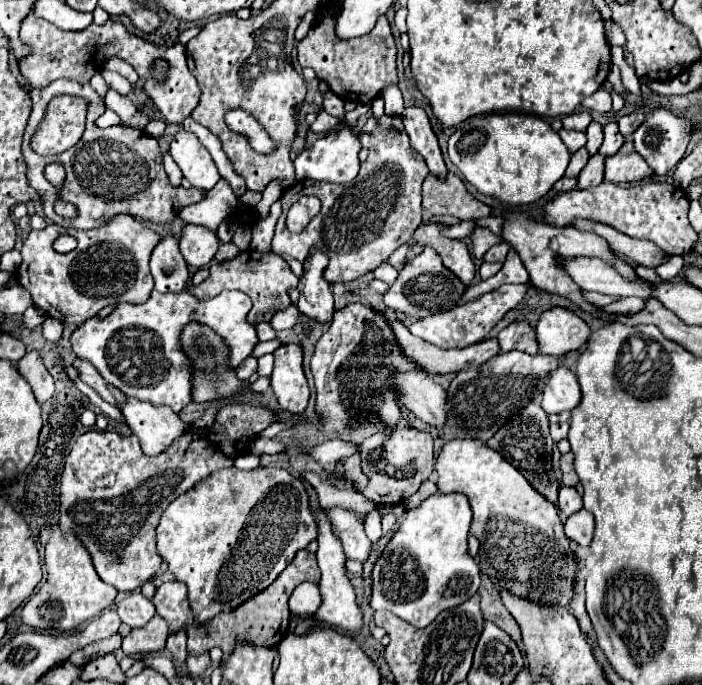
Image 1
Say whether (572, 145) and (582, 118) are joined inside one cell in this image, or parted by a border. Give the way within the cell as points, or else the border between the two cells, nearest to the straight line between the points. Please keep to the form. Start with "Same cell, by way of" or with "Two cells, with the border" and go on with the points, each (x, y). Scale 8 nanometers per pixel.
Two cells, with the border (563, 128), (585, 132)

